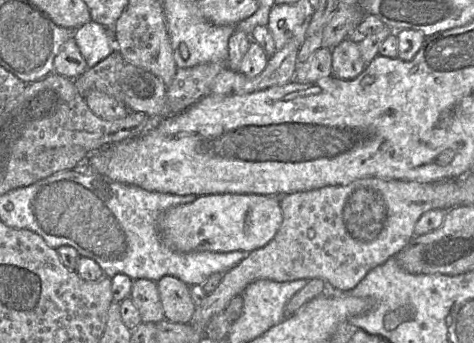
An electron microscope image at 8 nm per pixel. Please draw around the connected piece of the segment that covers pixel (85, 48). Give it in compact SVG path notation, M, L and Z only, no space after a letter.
M94 21L76 29L74 39L89 68L116 50L114 31Z

